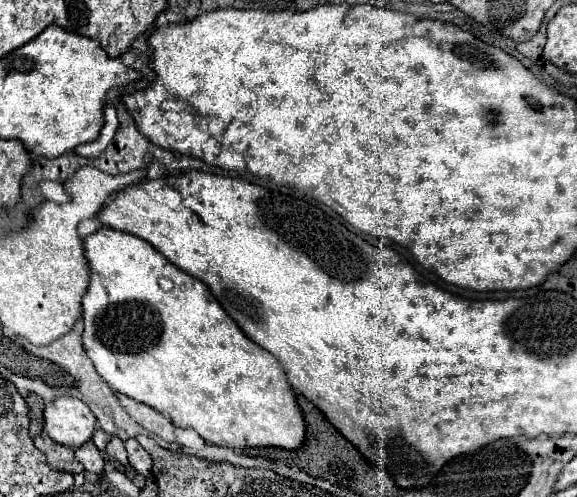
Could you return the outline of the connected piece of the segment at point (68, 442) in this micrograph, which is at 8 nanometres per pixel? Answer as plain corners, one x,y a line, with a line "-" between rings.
57,398
43,410
45,432
63,446
77,448
91,440
95,416
89,406
77,398

